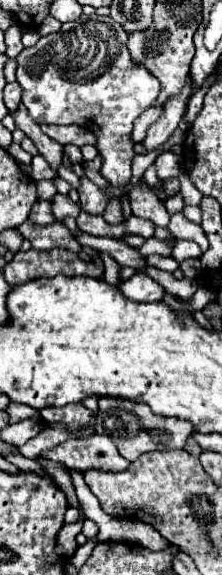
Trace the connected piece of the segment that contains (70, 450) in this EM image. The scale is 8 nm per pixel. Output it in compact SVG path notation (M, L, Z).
M94 435L86 441L68 441L64 445L58 445L58 449L42 453L42 457L58 461L68 469L76 469L80 473L86 473L88 469L116 473L130 467L130 461L118 455L116 445L104 435Z

